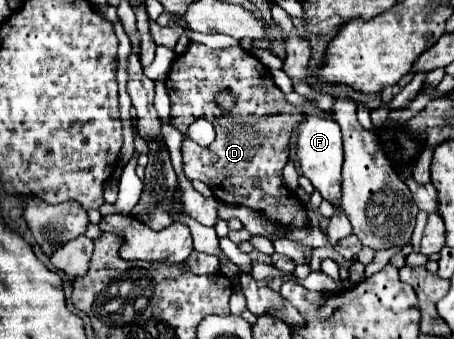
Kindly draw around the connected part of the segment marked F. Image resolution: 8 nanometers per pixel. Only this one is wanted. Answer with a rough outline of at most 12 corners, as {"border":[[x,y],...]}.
{"border":[[305,115],[295,127],[303,175],[341,203],[341,129]]}

